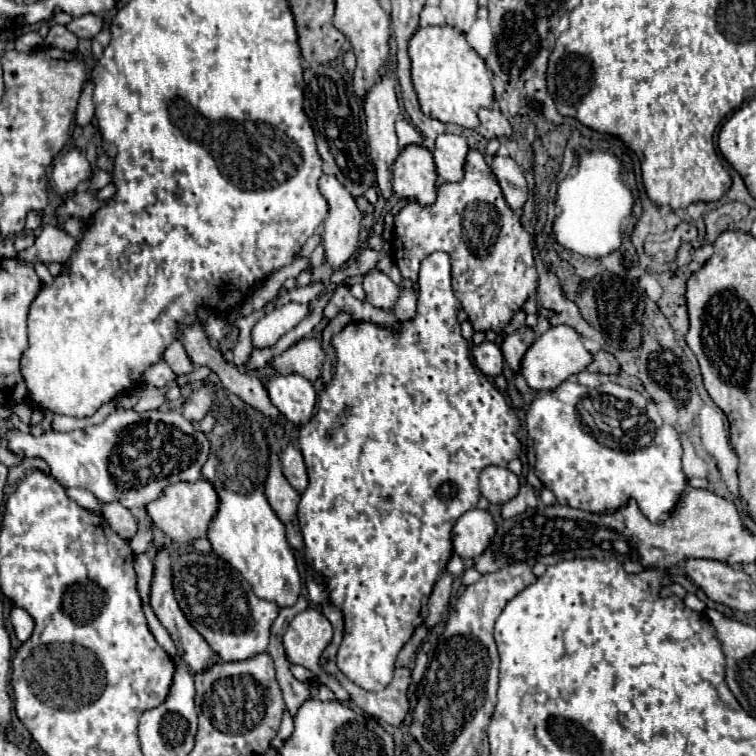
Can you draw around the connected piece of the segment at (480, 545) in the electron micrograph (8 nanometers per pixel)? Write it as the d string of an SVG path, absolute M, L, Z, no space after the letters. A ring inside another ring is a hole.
M471 509L459 517L451 531L453 551L461 559L475 559L485 547L489 547L489 539L493 539L495 533L497 525L493 515L489 511Z

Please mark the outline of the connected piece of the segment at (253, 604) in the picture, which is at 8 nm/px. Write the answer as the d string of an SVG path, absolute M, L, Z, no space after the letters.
M191 551L175 557L173 589L187 621L223 661L245 661L267 651L271 625L279 615L279 607L255 597L249 583L215 553L203 555Z

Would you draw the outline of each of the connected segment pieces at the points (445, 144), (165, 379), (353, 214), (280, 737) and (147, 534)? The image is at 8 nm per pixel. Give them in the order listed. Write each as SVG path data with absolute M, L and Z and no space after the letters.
M443 133L437 137L437 145L433 151L439 181L459 183L465 173L465 155L469 153L469 143L463 135Z
M165 361L153 365L145 371L145 383L155 385L155 387L167 387L173 379L175 379L175 373L171 371L171 367Z
M323 175L319 181L319 189L323 197L329 201L329 215L325 219L325 231L323 231L323 247L325 257L333 269L341 269L357 251L359 247L359 231L361 231L361 211L355 205L355 199L351 193L331 175Z
M285 709L285 713L283 713L283 719L279 731L277 733L277 736L271 743L272 746L275 749L279 750L283 746L283 743L291 736L293 731L294 731L293 719L289 715L287 709Z
M151 528L144 531L138 531L136 535L131 539L130 546L135 555L139 555L148 551L153 545L154 534Z

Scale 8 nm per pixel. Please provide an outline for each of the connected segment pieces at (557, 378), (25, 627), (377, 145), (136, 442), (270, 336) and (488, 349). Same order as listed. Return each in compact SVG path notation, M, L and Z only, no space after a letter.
M557 325L553 329L549 329L547 333L543 333L525 353L523 363L521 363L521 375L527 379L527 385L535 391L553 391L555 387L559 387L563 381L567 381L569 377L585 371L593 361L593 355L585 349L585 345L581 343L581 335L573 329L573 327L565 327L565 325Z
M13 607L11 611L11 623L13 623L13 629L15 629L15 635L21 643L25 643L29 639L29 635L33 635L33 617L21 609L21 607Z
M389 73L383 75L383 81L377 83L375 87L371 87L367 91L365 97L365 115L367 115L367 137L369 137L369 149L371 149L371 159L375 163L375 171L377 171L377 187L381 191L381 195L389 201L393 197L393 159L397 159L399 155L399 147L397 147L397 135L395 135L395 121L401 115L401 109L397 105L397 95L395 95L395 81L391 79Z
M117 409L101 425L69 433L45 431L39 437L11 431L7 439L15 455L41 457L61 485L83 487L101 503L117 501L127 509L147 507L173 483L201 479L201 467L211 451L209 437L175 411L135 413L133 409Z
M287 303L285 307L277 307L267 313L251 331L253 347L263 349L275 345L287 331L295 329L309 315L309 305Z
M483 341L473 347L473 361L487 377L497 377L503 373L503 353L495 343Z

